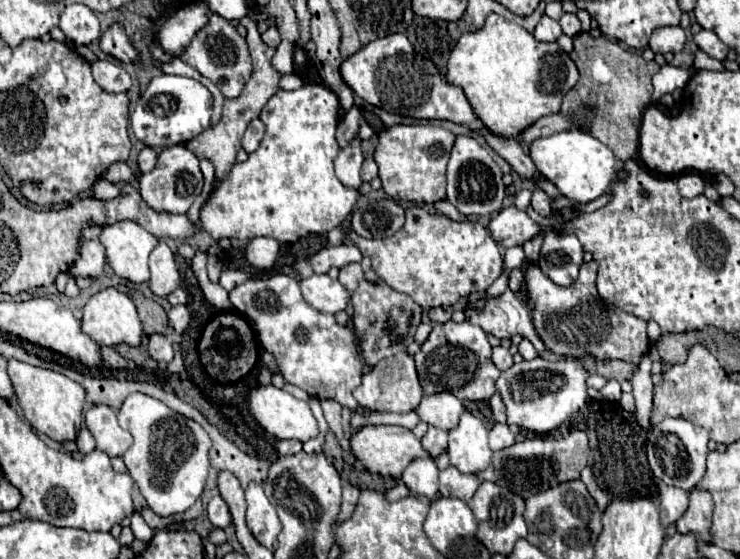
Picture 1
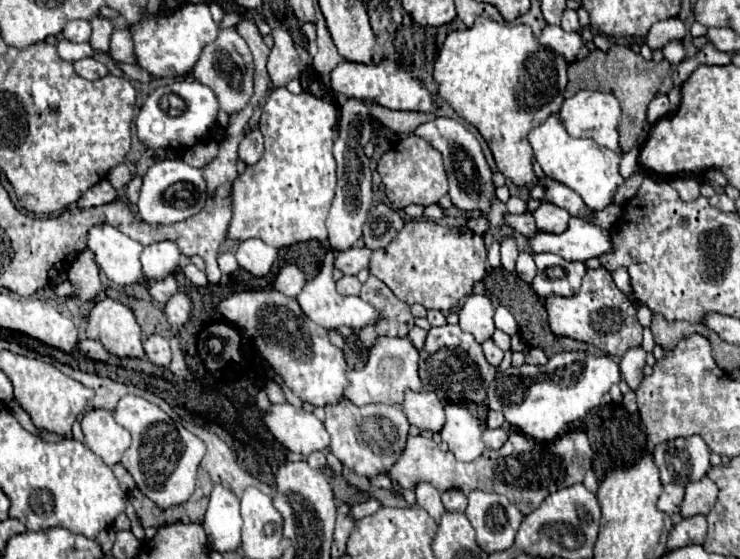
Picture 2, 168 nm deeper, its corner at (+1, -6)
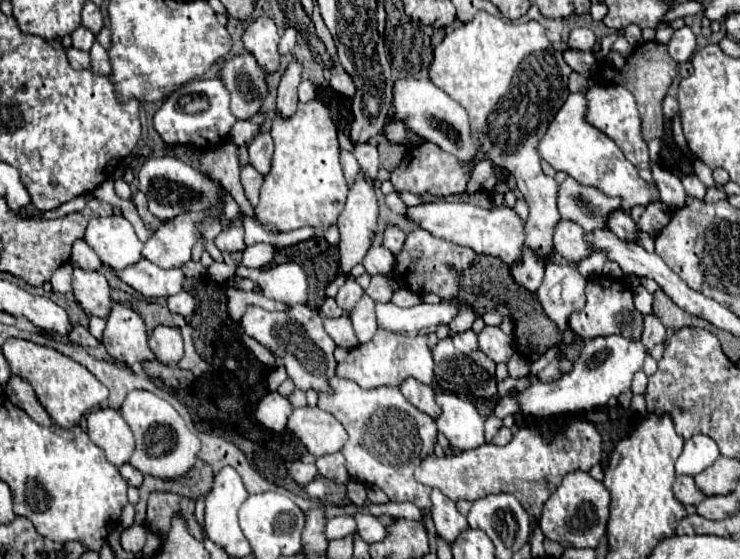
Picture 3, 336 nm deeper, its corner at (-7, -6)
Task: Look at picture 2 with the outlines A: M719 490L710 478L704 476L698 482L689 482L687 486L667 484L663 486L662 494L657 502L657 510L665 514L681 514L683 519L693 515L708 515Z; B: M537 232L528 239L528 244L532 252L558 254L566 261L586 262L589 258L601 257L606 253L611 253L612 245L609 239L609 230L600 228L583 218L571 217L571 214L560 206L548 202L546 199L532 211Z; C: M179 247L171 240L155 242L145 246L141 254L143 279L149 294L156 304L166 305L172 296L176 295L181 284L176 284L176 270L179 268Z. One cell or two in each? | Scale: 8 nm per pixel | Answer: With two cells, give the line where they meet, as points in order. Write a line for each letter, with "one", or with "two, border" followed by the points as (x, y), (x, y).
A: two, border (685, 486), (683, 500), (680, 503), (680, 512)
B: two, border (571, 217), (566, 228), (560, 233), (537, 230)
C: two, border (175, 275), (169, 274), (157, 281), (148, 283)

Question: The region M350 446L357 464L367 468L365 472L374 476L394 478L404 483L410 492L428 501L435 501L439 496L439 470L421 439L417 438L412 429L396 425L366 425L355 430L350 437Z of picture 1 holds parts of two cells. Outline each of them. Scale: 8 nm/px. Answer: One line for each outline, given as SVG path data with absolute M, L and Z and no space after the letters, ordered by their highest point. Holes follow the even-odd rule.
M366 425L355 430L350 437L350 446L353 456L356 458L357 464L360 463L367 468L365 472L374 476L383 476L394 478L398 481L402 479L405 468L409 466L413 460L419 458L432 458L421 439L417 438L412 429L402 428L396 425Z
M419 458L405 468L400 482L404 483L410 492L428 501L435 501L439 496L439 470L432 458Z

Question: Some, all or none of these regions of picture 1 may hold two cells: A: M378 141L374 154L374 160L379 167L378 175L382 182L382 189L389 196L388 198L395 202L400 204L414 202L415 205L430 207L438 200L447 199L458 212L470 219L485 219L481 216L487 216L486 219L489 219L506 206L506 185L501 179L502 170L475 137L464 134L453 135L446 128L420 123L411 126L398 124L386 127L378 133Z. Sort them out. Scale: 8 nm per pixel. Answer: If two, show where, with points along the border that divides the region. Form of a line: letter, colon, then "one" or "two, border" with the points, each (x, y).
A: two, border (454, 135), (452, 146), (449, 149), (448, 162), (445, 166), (446, 198)

